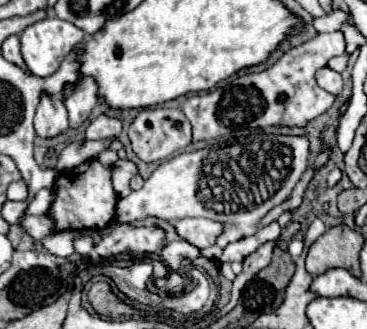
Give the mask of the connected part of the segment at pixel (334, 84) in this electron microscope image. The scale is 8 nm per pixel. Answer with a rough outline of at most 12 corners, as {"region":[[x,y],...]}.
{"region":[[330,67],[316,73],[316,81],[332,95],[342,91],[340,73]]}

